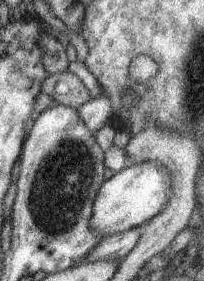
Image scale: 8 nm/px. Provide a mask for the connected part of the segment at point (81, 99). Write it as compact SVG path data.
M71 72L49 74L42 83L42 91L64 106L77 109L92 99L83 82Z

